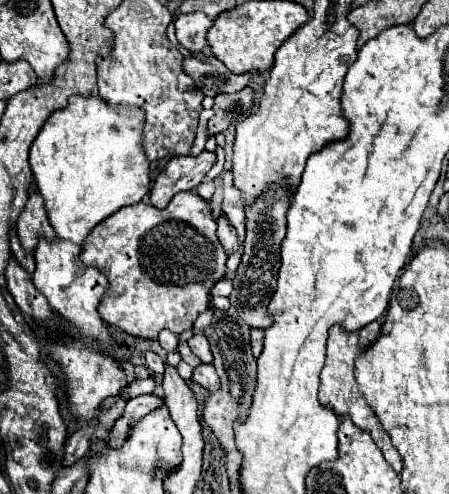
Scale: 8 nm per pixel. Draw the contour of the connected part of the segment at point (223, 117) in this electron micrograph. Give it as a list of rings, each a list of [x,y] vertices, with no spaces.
[[[243,88],[235,94],[219,94],[215,96],[215,118],[209,120],[209,138],[217,136],[219,132],[225,132],[233,122],[243,120],[245,114],[251,112],[253,106],[253,90]]]

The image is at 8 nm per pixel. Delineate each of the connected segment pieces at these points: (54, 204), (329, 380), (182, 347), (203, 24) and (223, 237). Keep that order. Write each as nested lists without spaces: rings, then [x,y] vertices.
[[[99,94],[71,96],[69,104],[55,110],[41,126],[29,150],[29,164],[35,184],[45,198],[47,216],[55,234],[81,246],[99,222],[125,206],[141,202],[151,190],[149,162],[143,152],[143,110],[127,104],[107,104]]]
[[[373,322],[373,324],[365,326],[365,328],[361,328],[361,330],[357,332],[357,340],[359,340],[357,344],[345,344],[345,330],[343,330],[343,328],[335,326],[335,328],[329,330],[327,360],[325,360],[325,366],[323,366],[323,370],[321,370],[319,400],[321,400],[323,404],[327,404],[337,416],[345,416],[345,414],[351,416],[351,420],[353,420],[359,428],[367,430],[367,432],[373,436],[375,444],[381,448],[385,460],[393,466],[393,470],[401,470],[403,464],[401,464],[401,456],[399,456],[397,448],[391,444],[391,440],[387,440],[387,434],[383,432],[383,426],[379,424],[379,418],[375,416],[375,412],[371,412],[371,408],[369,408],[367,400],[363,398],[363,394],[359,392],[357,382],[355,382],[355,376],[353,376],[353,362],[355,362],[355,358],[357,358],[367,346],[371,346],[371,344],[375,342],[375,338],[377,338],[377,334],[379,334],[379,328],[381,328],[379,322]]]
[[[179,340],[179,352],[181,352],[181,360],[187,362],[191,368],[195,368],[195,366],[201,364],[201,360],[199,360],[191,350],[189,350],[189,346],[187,346],[185,340]]]
[[[193,12],[193,14],[181,14],[175,20],[177,28],[177,40],[187,48],[187,50],[203,50],[207,40],[205,34],[211,28],[213,20],[207,18],[203,12]]]
[[[225,214],[217,218],[217,238],[223,244],[227,254],[233,254],[237,250],[237,232]]]

